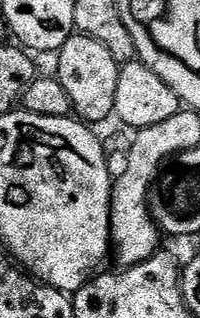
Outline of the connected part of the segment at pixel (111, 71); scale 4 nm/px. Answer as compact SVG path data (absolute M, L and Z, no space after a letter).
M76 33L58 51L60 57L60 73L58 79L62 87L66 87L66 95L70 95L75 116L85 123L104 121L115 114L114 91L118 91L119 63L98 43L98 39L90 39L85 33Z

